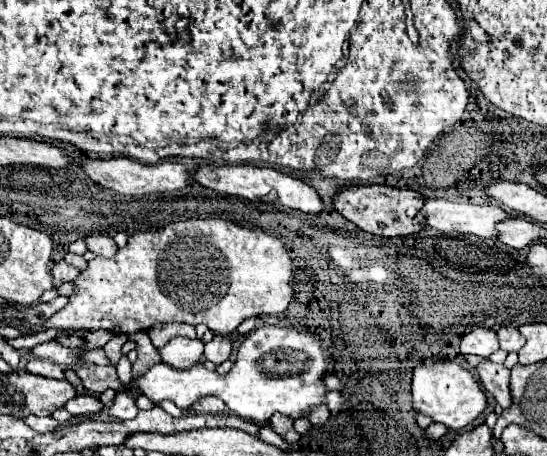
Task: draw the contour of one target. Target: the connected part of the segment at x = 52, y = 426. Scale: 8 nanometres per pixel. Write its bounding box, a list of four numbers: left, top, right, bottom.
[24,416,58,434]

